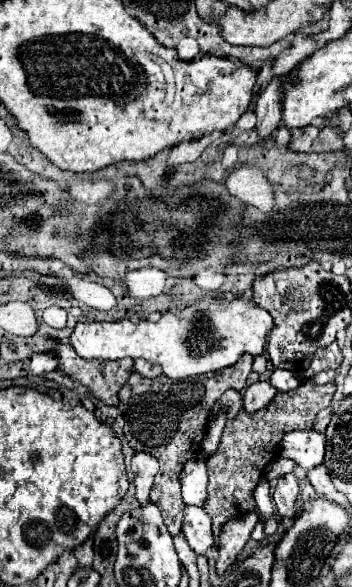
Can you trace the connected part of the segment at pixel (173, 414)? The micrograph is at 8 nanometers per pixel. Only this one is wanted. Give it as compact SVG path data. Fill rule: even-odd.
M242 356L232 368L224 372L214 372L208 376L196 376L188 380L168 380L158 376L154 380L142 378L138 372L132 372L128 382L118 392L120 406L124 408L124 436L134 452L146 452L160 462L160 472L154 480L150 492L150 502L158 506L164 516L164 524L172 536L182 528L184 504L180 498L180 472L184 464L200 454L200 442L208 424L210 410L214 402L226 390L244 390L246 378L252 372L252 356Z

